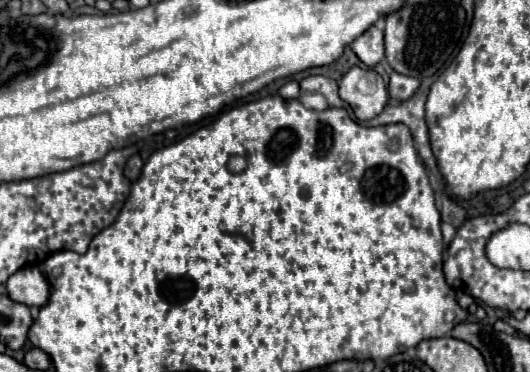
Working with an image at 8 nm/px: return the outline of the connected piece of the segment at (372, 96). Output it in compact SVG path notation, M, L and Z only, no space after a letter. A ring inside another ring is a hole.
M354 66L340 80L340 98L352 106L358 120L370 120L386 108L388 90L372 68Z

